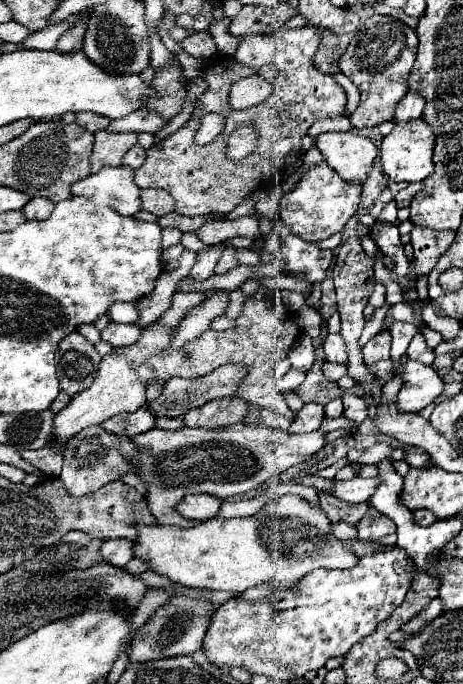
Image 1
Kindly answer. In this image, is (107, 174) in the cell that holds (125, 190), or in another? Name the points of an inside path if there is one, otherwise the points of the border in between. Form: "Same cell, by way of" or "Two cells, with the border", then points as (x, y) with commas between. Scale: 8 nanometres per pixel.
Same cell, by way of (114, 185)

